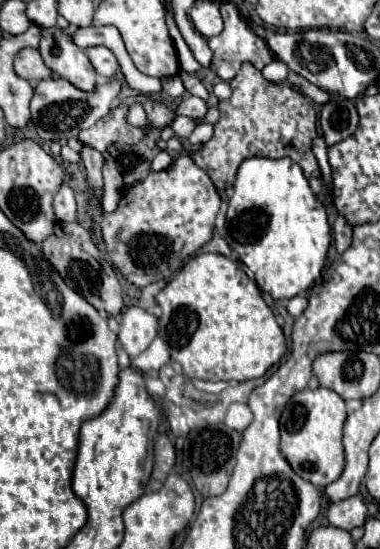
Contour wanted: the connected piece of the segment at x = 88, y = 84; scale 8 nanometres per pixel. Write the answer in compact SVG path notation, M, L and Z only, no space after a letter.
M54 27L50 35L44 35L42 29L42 41L40 41L40 53L44 63L62 79L70 81L80 91L94 91L96 89L96 73L90 65L90 59L82 49L78 49L70 35L66 35L62 29Z

